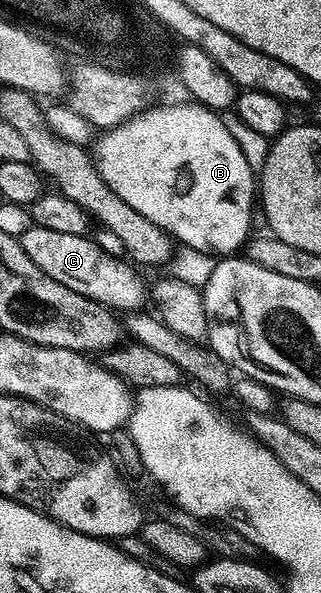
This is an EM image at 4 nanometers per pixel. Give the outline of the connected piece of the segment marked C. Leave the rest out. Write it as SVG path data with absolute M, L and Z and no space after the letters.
M34 224L23 233L20 243L26 256L42 272L114 312L124 310L126 314L135 313L141 311L147 303L148 286L134 270L136 268L129 261L106 253L95 239L87 235L67 235L66 232L55 232Z

